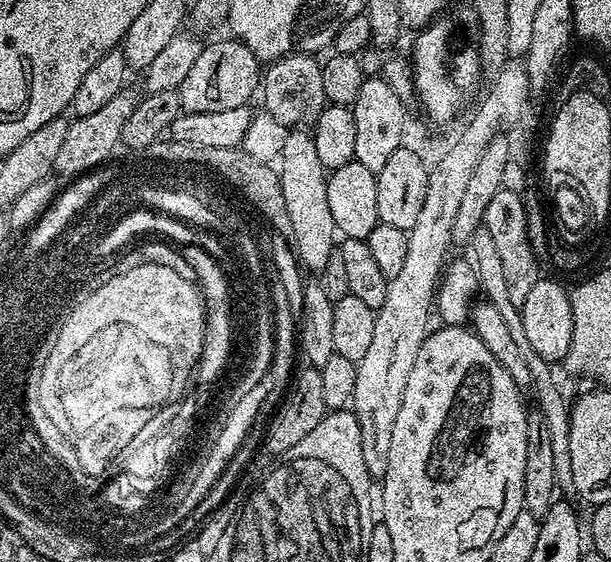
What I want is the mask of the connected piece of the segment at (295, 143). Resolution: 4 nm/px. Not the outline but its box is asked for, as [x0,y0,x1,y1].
[278,131,338,274]

